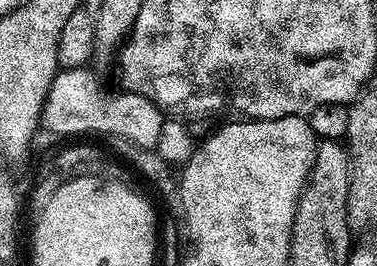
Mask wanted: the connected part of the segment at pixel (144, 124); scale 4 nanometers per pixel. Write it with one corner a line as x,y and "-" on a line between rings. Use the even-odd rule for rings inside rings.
81,68
57,72
48,93
48,101
44,103
43,121
46,126
56,134
88,134
93,130
96,134
125,138
144,149
155,150
166,119
165,111
151,98
141,94
110,94
102,90
90,71

